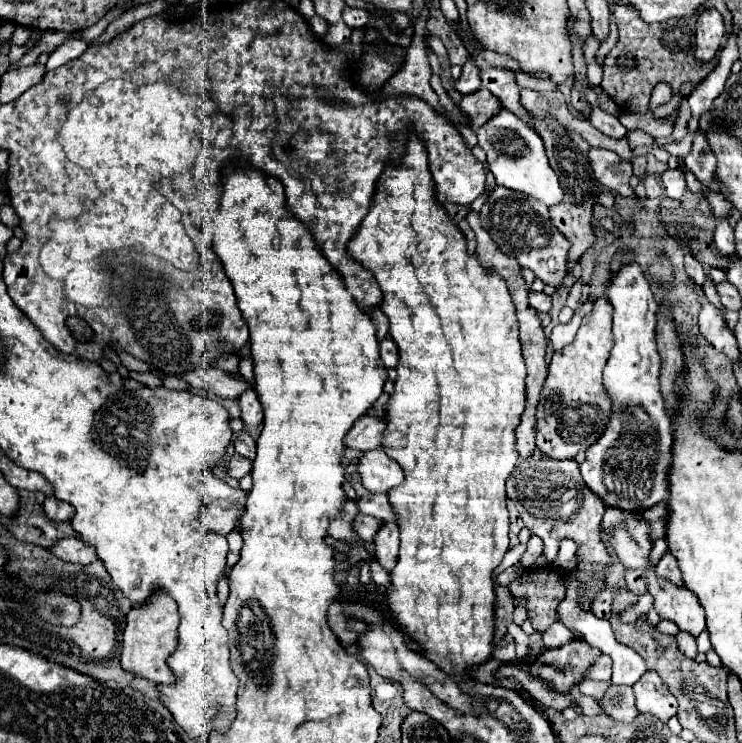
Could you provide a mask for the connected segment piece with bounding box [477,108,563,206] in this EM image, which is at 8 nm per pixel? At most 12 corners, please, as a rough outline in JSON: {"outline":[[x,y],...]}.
{"outline":[[501,108],[479,146],[499,186],[563,200],[541,136]]}

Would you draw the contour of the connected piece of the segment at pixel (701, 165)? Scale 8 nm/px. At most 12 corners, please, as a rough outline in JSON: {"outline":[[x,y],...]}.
{"outline":[[703,132],[695,134],[685,158],[687,170],[711,192],[715,180],[715,154]]}

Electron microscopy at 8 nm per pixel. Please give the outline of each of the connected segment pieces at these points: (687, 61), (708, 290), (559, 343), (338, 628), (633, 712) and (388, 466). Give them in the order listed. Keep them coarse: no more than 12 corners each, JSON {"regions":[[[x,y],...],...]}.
{"regions":[[[617,4],[617,46],[601,88],[621,112],[647,112],[653,88],[673,98],[717,62],[695,58],[695,18],[643,22]],[[706,273],[702,288],[707,300],[724,314],[715,284]],[[581,314],[551,332],[551,344],[561,350],[577,334]],[[339,602],[327,610],[327,622],[345,646],[365,630],[365,622],[349,620]],[[611,684],[599,700],[615,722],[633,722],[639,714],[629,686]],[[383,448],[357,462],[369,492],[387,494],[403,482],[401,466]]]}

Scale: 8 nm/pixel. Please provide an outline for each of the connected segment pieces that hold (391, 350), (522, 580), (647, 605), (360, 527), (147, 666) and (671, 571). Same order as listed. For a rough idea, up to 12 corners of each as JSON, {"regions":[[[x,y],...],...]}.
{"regions":[[[389,336],[381,340],[385,368],[397,366],[399,352]],[[551,566],[527,568],[509,584],[537,632],[559,620],[567,582]],[[643,594],[629,610],[641,616],[653,606],[653,596]],[[359,514],[355,534],[361,540],[373,542],[381,520]],[[155,594],[127,614],[123,670],[173,684],[177,604]],[[667,552],[655,566],[659,578],[683,586],[677,560]]]}

